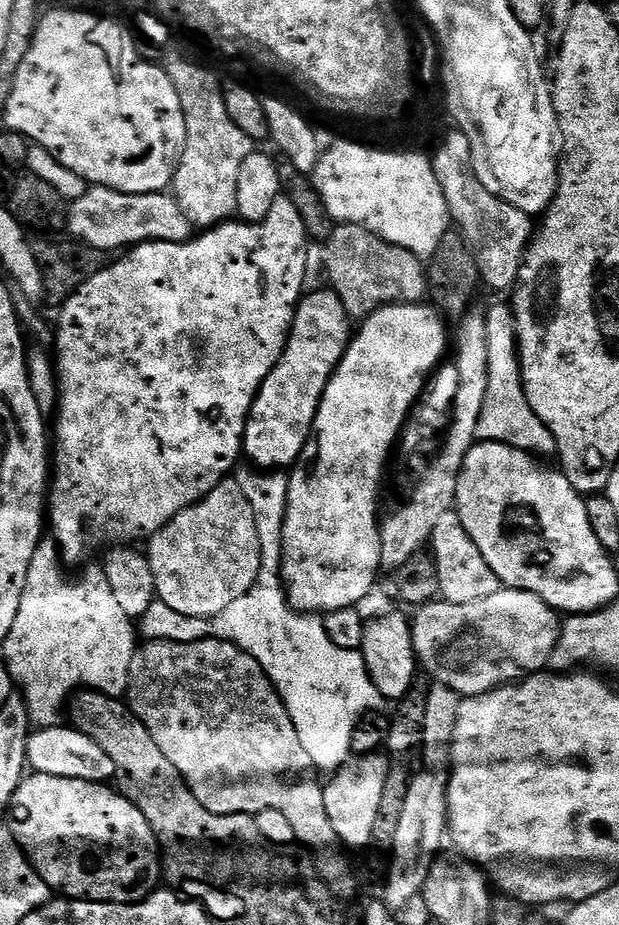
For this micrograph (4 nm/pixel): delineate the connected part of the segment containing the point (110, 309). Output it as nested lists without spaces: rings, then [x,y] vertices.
[[[283,194],[277,196],[273,206],[270,206],[270,214],[266,214],[264,220],[260,220],[257,224],[251,225],[250,231],[252,231],[252,240],[232,240],[232,226],[233,225],[228,222],[218,224],[214,228],[201,231],[195,238],[185,240],[182,244],[178,242],[154,240],[147,244],[135,245],[131,250],[125,251],[123,255],[121,255],[125,256],[122,257],[117,264],[109,263],[98,274],[91,276],[77,292],[72,293],[72,295],[64,301],[62,307],[59,309],[59,312],[61,311],[60,325],[55,325],[54,328],[54,349],[56,348],[56,356],[54,354],[54,369],[55,379],[59,385],[59,405],[54,417],[54,424],[56,424],[56,436],[54,432],[54,440],[55,443],[56,440],[60,443],[60,449],[58,449],[57,452],[55,449],[54,452],[54,475],[50,480],[50,532],[52,528],[53,534],[56,535],[56,537],[54,537],[54,543],[65,565],[78,563],[79,560],[87,554],[88,547],[90,547],[91,544],[128,546],[136,542],[132,540],[141,539],[140,541],[143,541],[145,538],[153,536],[163,524],[170,522],[170,518],[174,518],[182,510],[189,508],[190,505],[197,504],[202,498],[206,498],[206,494],[210,490],[214,490],[214,486],[218,486],[218,482],[225,480],[229,473],[237,467],[236,459],[241,459],[242,449],[244,447],[244,431],[246,430],[246,422],[248,421],[248,415],[252,409],[252,403],[256,401],[256,393],[259,392],[262,382],[274,370],[274,366],[282,358],[284,346],[288,342],[288,334],[292,330],[296,308],[306,292],[304,279],[308,276],[308,247],[310,247],[310,241],[306,234],[306,226],[302,225],[302,218],[298,218],[298,210],[295,209],[294,202],[290,202],[288,197]]]

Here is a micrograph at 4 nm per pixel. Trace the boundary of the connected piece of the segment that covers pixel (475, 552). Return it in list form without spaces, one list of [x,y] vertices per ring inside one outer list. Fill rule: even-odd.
[[[454,510],[442,514],[438,526],[434,526],[430,541],[430,552],[436,562],[440,596],[447,603],[478,602],[478,598],[490,598],[490,594],[499,592],[502,585],[498,574],[486,566],[486,558],[482,558],[482,550],[474,546],[470,534],[462,526],[460,516]]]

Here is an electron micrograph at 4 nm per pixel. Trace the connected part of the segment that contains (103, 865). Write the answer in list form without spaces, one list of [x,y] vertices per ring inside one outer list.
[[[41,772],[25,775],[8,805],[6,827],[53,893],[69,900],[134,904],[149,895],[157,887],[156,879],[159,881],[162,876],[162,861],[150,822],[142,818],[142,810],[138,810],[138,806],[131,804],[107,783],[54,778]]]

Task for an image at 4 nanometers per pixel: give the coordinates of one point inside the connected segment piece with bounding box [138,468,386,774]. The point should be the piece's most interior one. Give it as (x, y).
(325, 689)

